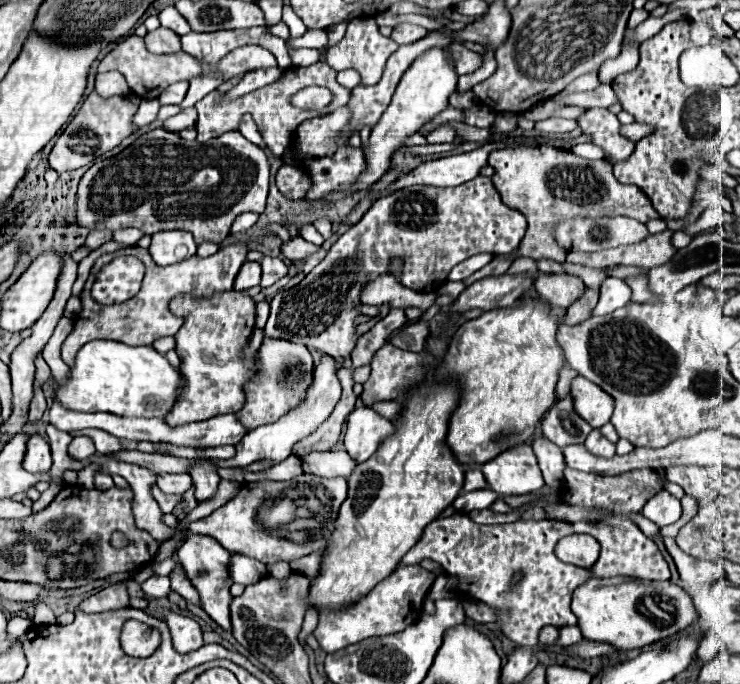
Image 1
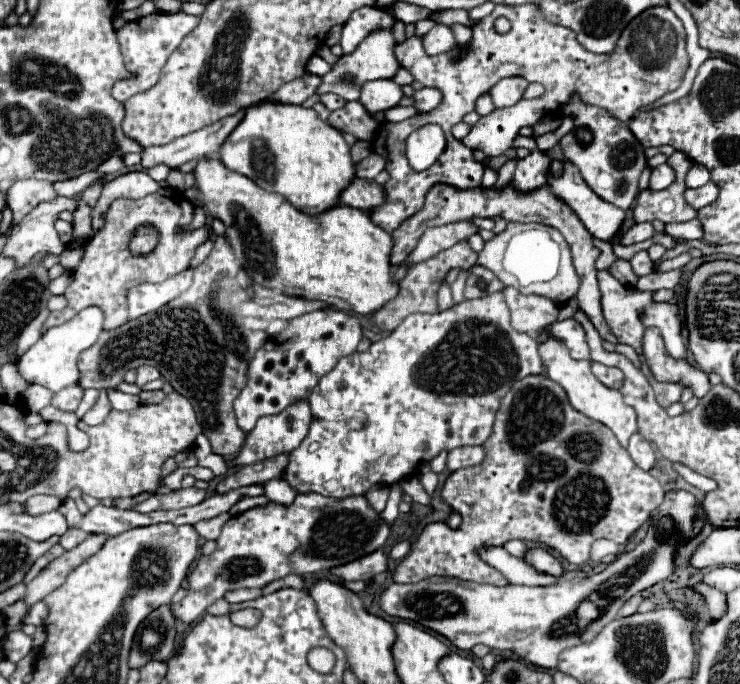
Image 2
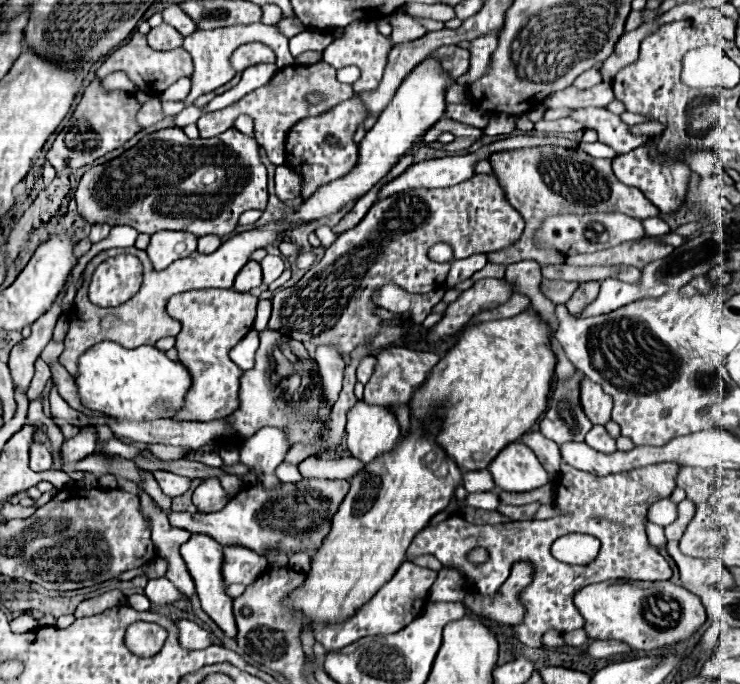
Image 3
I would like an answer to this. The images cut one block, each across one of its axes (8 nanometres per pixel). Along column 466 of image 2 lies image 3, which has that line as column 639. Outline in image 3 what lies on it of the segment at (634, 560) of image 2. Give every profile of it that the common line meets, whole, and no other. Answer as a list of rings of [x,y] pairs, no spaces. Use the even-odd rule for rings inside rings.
[[[666,580],[664,584],[588,584],[574,596],[576,608],[584,616],[584,630],[594,640],[620,640],[634,650],[654,650],[678,646],[706,622],[706,610],[700,598],[686,588]]]

